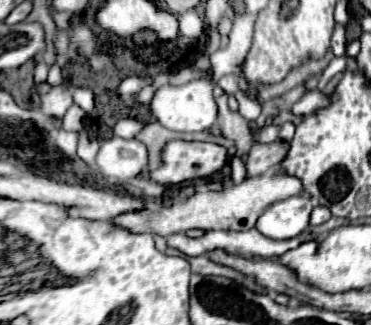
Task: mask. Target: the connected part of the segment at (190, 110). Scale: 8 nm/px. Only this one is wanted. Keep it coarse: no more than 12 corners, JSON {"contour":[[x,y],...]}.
{"contour":[[192,80],[154,92],[154,118],[176,132],[216,122],[212,84]]}

